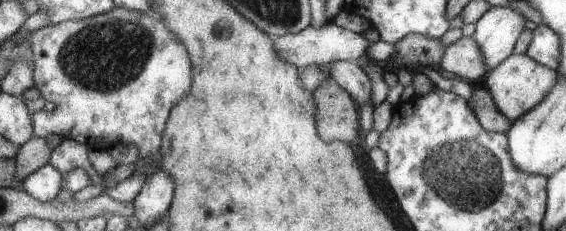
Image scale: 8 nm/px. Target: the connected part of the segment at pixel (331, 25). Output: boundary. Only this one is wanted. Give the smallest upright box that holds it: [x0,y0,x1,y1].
[273,22,370,70]

